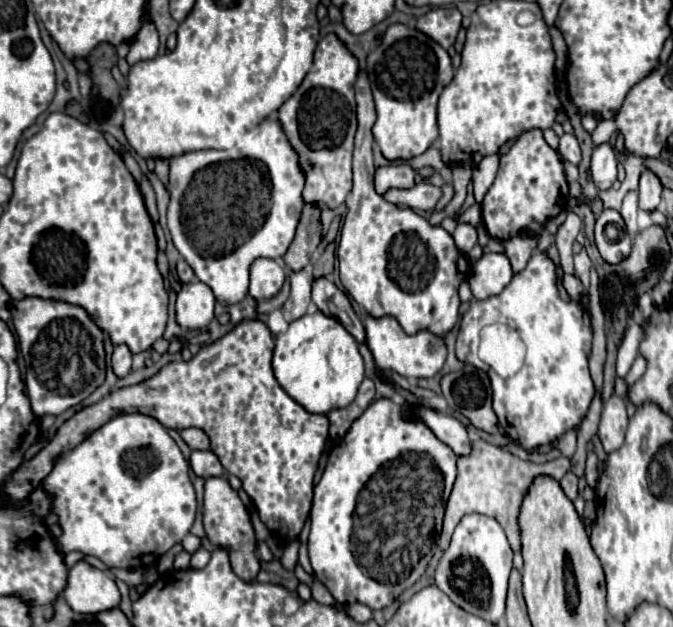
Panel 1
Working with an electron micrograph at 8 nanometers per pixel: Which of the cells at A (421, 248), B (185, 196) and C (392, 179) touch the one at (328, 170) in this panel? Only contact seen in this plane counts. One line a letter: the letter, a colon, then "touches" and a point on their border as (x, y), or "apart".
A: touches (354, 137)
B: touches (296, 153)
C: apart

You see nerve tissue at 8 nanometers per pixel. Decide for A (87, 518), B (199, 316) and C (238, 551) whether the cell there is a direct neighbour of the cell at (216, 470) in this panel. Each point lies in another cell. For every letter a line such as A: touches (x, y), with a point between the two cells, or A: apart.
A: touches (189, 467)
B: apart
C: touches (215, 476)

